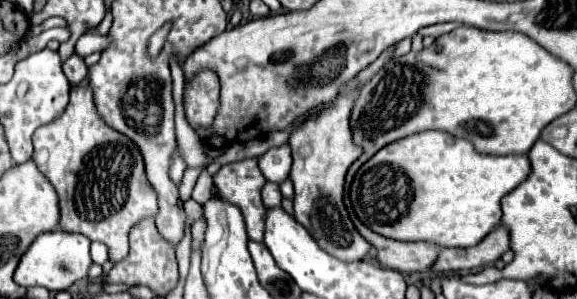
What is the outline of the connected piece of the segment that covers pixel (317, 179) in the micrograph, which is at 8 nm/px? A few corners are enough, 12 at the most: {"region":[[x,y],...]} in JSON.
{"region":[[360,88],[292,132],[294,218],[338,260],[372,248],[342,202]]}

